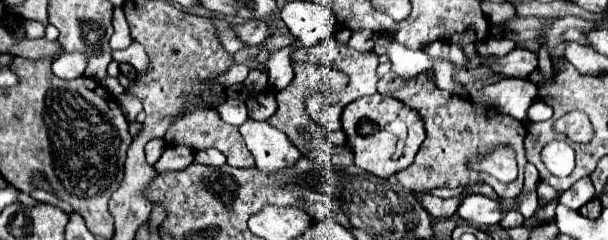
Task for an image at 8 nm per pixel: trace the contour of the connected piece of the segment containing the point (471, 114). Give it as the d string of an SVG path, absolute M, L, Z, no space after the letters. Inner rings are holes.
M388 72L386 76L380 78L378 82L378 92L388 94L406 106L418 110L424 118L426 126L426 140L422 142L412 166L396 174L396 180L412 192L430 192L434 188L458 188L466 184L476 184L484 182L492 188L500 186L522 186L524 182L524 166L526 166L526 156L524 156L524 136L526 136L526 126L522 122L516 122L516 118L506 118L506 114L492 114L492 110L476 110L470 100L444 92L434 86L432 80L428 80L426 72L416 74L414 78L400 78L394 72ZM498 144L508 144L516 150L518 158L518 178L510 184L502 184L490 174L484 172L474 172L466 168L466 158L472 152L486 152L492 150Z

